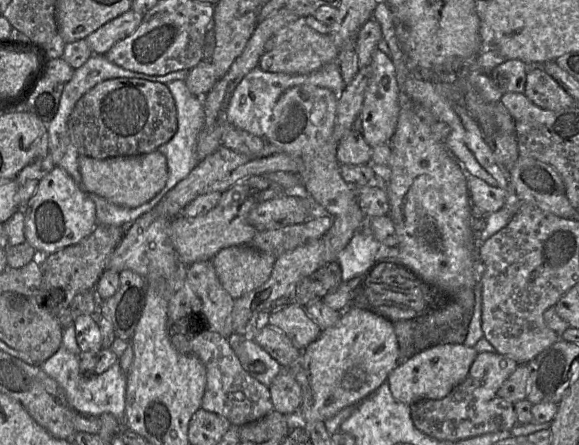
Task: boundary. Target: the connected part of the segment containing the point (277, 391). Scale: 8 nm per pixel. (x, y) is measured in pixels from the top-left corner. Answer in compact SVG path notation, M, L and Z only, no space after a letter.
M282 367L268 388L275 411L283 415L299 412L302 390L289 368Z

